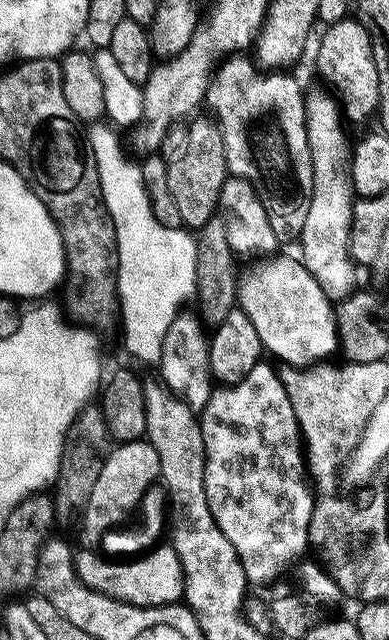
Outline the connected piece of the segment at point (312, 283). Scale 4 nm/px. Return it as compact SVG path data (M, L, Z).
M274 257L270 259L271 261L267 267L264 268L257 276L253 276L249 279L242 281L239 286L239 309L241 309L244 314L249 317L251 324L255 324L255 332L259 332L259 340L261 341L262 347L266 351L269 350L277 358L282 358L282 363L288 364L290 366L295 366L298 368L308 367L310 364L320 363L328 354L333 354L339 350L339 339L338 339L338 326L336 324L336 316L334 314L334 303L331 301L330 295L326 294L325 289L320 286L314 279L313 273L311 273L304 265L302 261L299 261L296 257L293 258L277 258Z

